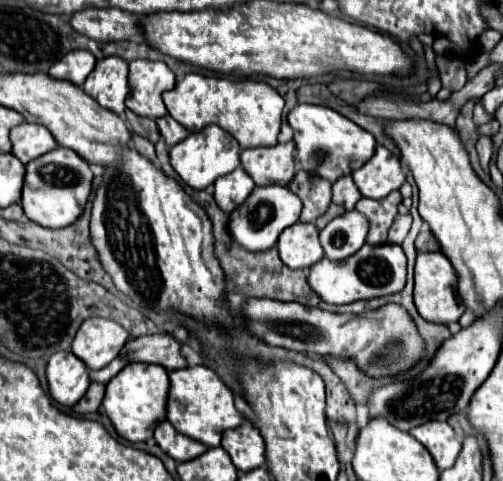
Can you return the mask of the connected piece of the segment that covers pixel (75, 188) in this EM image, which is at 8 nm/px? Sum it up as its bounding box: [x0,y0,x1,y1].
[22,148,92,228]

